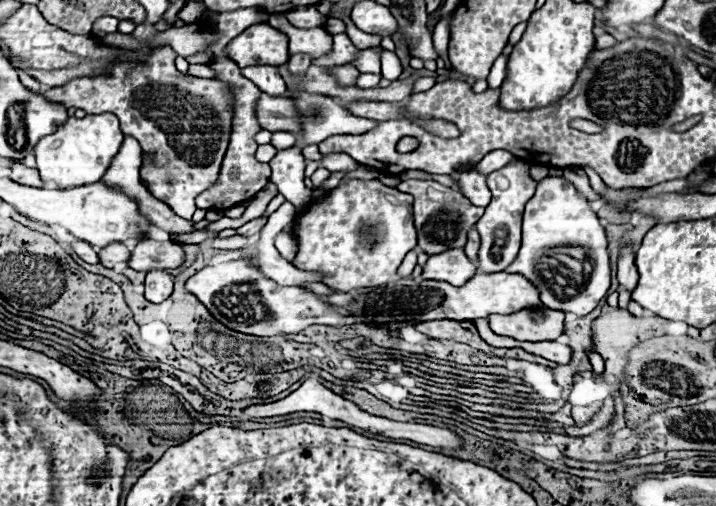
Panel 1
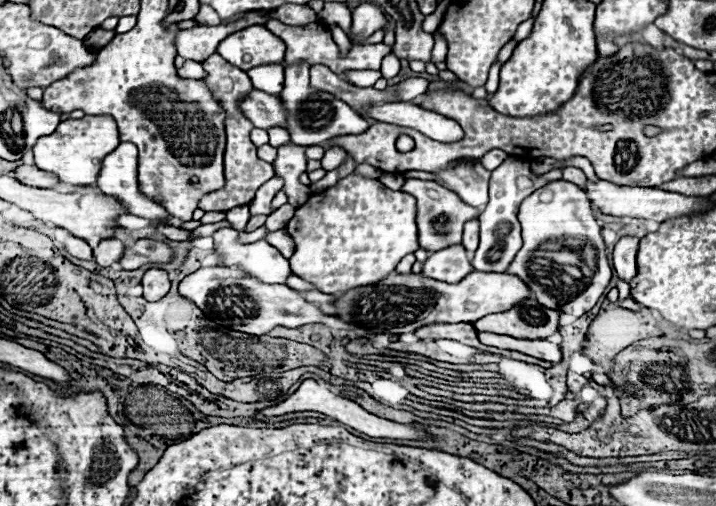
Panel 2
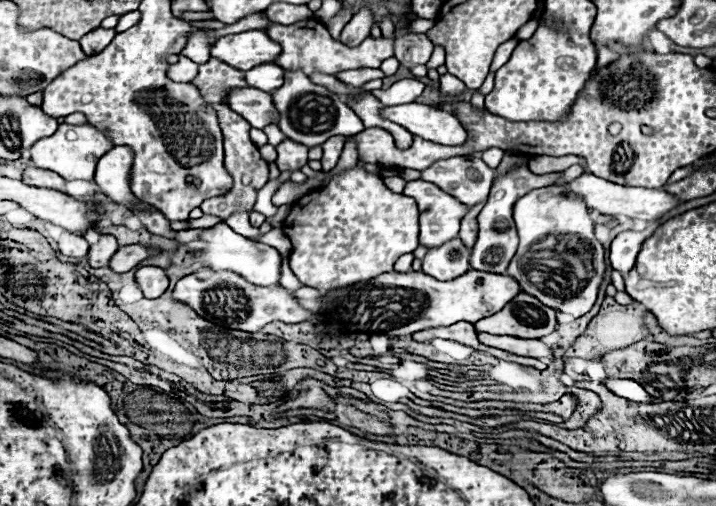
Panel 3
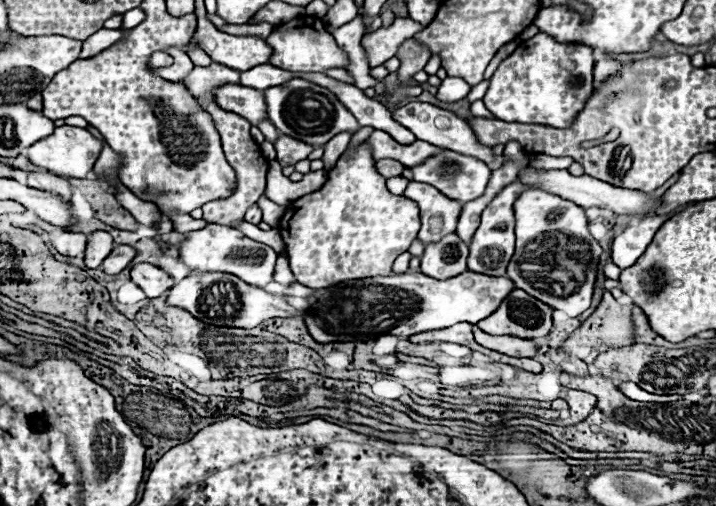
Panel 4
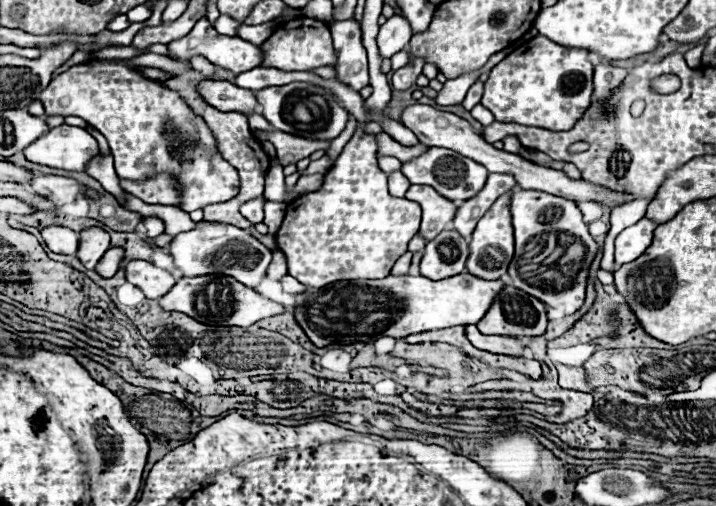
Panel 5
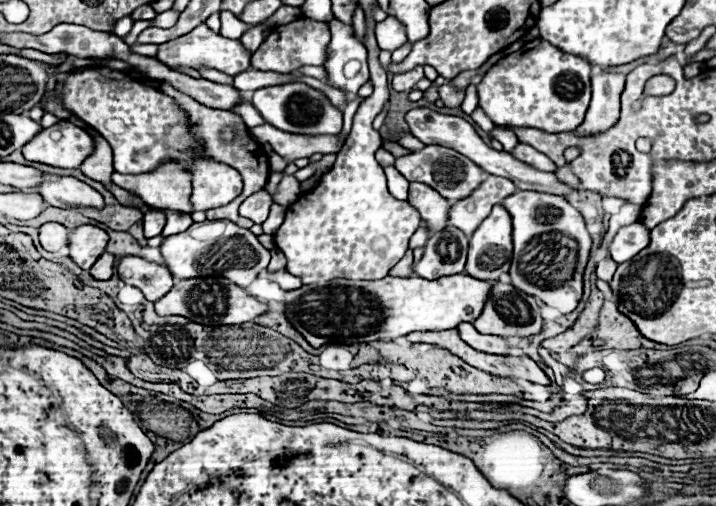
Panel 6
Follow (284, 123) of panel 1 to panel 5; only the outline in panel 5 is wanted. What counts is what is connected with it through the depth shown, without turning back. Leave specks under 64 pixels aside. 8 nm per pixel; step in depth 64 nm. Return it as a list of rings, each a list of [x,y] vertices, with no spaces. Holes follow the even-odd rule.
[[[206,80],[198,86],[200,96],[218,110],[230,110],[230,112],[242,112],[246,116],[258,114],[256,94],[246,92],[246,88],[234,88],[232,82],[224,80]]]

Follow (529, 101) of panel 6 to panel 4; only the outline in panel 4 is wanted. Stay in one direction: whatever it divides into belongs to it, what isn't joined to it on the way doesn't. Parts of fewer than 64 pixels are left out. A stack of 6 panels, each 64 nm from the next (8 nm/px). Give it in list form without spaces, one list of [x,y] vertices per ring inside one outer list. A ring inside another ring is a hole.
[[[538,32],[530,40],[524,40],[494,72],[490,78],[490,88],[484,96],[486,108],[504,122],[524,122],[524,124],[546,124],[554,128],[566,128],[578,114],[578,108],[584,106],[586,96],[592,94],[592,48],[586,44],[562,44],[544,32]]]

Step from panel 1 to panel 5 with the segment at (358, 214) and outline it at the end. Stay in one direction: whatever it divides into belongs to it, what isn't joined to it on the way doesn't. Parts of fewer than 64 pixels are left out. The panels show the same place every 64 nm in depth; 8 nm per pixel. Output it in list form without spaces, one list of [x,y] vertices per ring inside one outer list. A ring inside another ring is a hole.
[[[358,124],[352,140],[344,146],[338,160],[326,172],[324,184],[320,190],[304,194],[288,204],[284,222],[276,232],[280,250],[288,258],[288,274],[294,276],[304,286],[322,288],[338,280],[366,280],[366,278],[384,278],[390,274],[390,268],[408,250],[408,242],[418,234],[420,228],[420,208],[418,204],[396,198],[388,194],[386,174],[376,164],[376,140],[374,134],[362,132],[364,124]]]

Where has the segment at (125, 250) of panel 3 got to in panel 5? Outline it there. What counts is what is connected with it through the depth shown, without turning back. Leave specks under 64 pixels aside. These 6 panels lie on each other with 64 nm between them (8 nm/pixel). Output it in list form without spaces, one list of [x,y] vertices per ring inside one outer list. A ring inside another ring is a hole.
[[[110,248],[110,252],[106,252],[106,256],[102,256],[102,260],[98,262],[98,266],[94,270],[100,276],[110,278],[120,270],[122,260],[124,260],[124,248]]]

